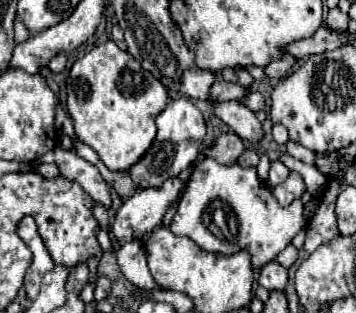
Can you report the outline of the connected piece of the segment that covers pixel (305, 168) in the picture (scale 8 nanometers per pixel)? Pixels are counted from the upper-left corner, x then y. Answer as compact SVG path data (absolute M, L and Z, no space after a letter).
M281 154L279 160L281 160L289 170L295 170L295 172L299 172L299 174L303 176L305 186L307 186L307 192L309 192L311 196L319 196L319 194L325 190L327 180L325 180L325 176L323 176L315 166L305 164L305 162L289 156L289 154Z

